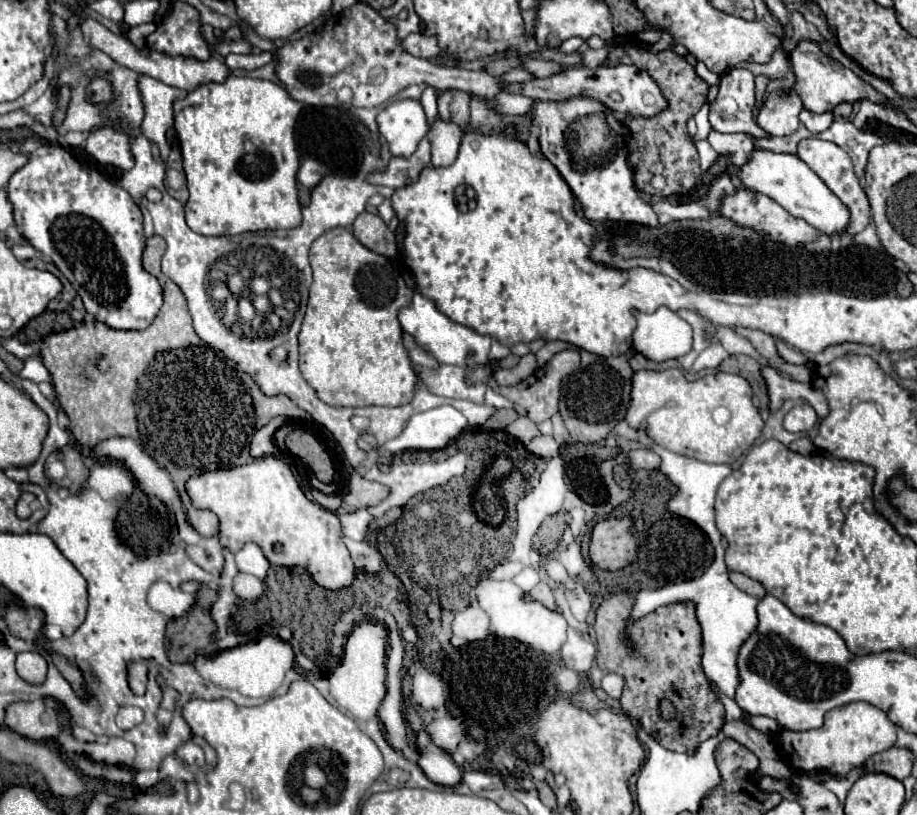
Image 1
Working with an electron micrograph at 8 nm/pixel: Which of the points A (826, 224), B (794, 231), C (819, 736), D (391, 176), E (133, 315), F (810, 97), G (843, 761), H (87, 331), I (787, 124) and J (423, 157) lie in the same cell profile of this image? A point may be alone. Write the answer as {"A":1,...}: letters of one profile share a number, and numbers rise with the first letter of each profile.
{"A":1,"B":2,"C":3,"D":4,"E":5,"F":6,"G":3,"H":7,"I":8,"J":4}

